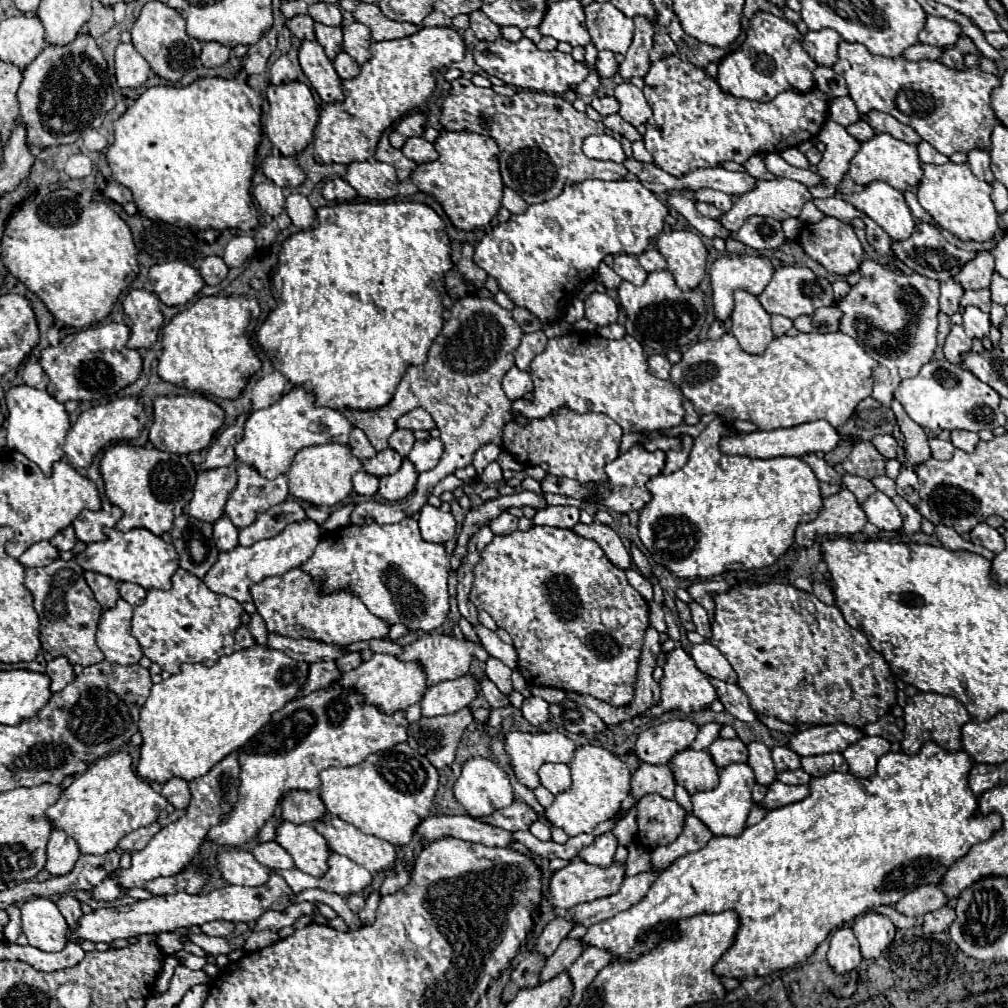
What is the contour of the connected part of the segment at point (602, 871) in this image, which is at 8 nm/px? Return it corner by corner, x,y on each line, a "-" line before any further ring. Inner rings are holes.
572,858
568,866
564,866
562,870
552,874
546,896
548,896
548,902
552,908
566,910
566,908
572,908
574,904
592,902
592,900
598,900
604,896
612,896
622,886
622,880
624,880
624,864
620,864
620,862
612,862
608,868
598,868
598,866
586,864
580,858

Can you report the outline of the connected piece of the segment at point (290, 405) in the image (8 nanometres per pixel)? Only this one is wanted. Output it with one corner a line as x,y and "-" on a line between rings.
292,388
286,392
276,404
254,410
246,424
244,424
244,436
236,444
236,460
240,464
254,466
256,472
268,480
274,480
280,474
286,474
290,470
294,454
304,446
316,446
316,444
328,444
328,442
340,442
348,444
352,424
346,420
344,414
332,408
316,408
314,396
302,388

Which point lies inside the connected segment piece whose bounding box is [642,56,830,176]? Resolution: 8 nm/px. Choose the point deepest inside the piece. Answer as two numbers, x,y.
694,124

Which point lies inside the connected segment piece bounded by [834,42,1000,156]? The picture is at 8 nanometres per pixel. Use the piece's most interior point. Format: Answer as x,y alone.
951,110

